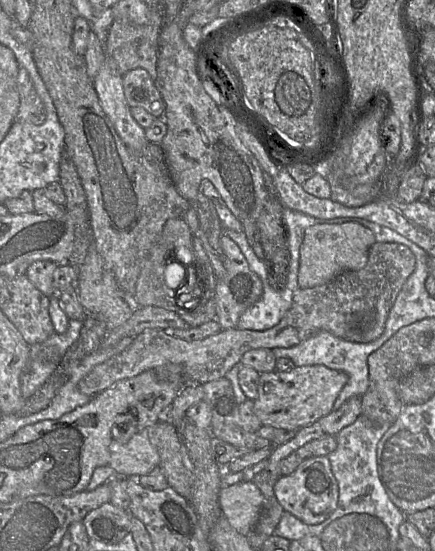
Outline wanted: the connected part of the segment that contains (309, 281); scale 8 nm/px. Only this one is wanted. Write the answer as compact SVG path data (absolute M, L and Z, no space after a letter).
M356 222L315 224L308 227L299 251L297 282L301 289L326 284L345 271L358 271L366 265L371 246L376 242L374 233Z

